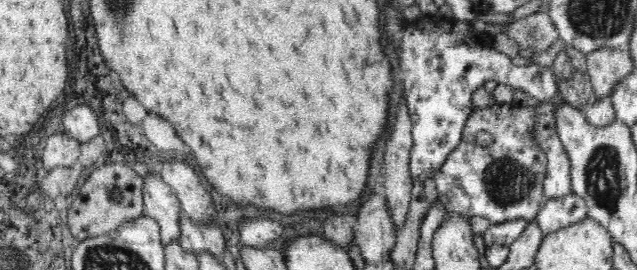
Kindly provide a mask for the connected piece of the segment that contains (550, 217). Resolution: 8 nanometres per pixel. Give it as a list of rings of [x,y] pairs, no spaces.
[[[570,193],[549,199],[537,213],[536,222],[542,229],[542,237],[561,227],[573,224],[588,213],[587,203],[578,194]]]

